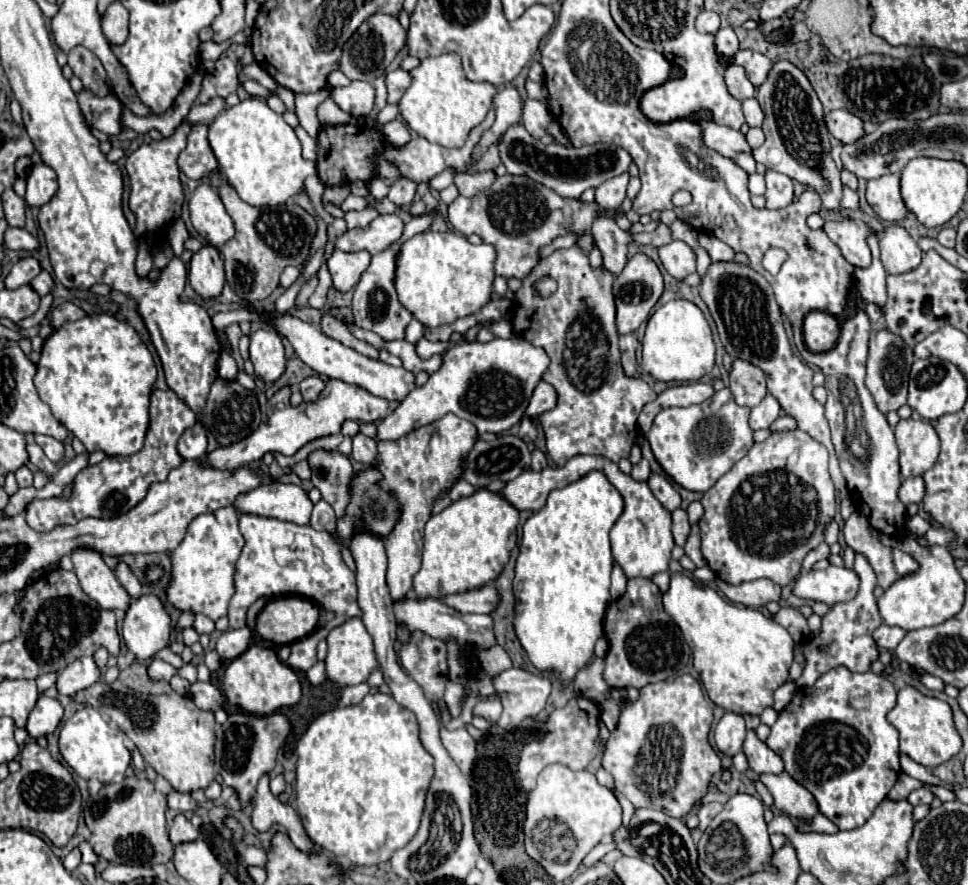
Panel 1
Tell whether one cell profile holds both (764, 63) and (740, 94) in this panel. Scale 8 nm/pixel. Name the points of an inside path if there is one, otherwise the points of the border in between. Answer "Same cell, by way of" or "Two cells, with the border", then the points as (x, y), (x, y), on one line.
Two cells, with the border (734, 62), (745, 69), (747, 78), (756, 87)

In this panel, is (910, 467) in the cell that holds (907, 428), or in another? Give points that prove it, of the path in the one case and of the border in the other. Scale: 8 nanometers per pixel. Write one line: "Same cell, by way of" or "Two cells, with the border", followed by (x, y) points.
Same cell, by way of (905, 442)

